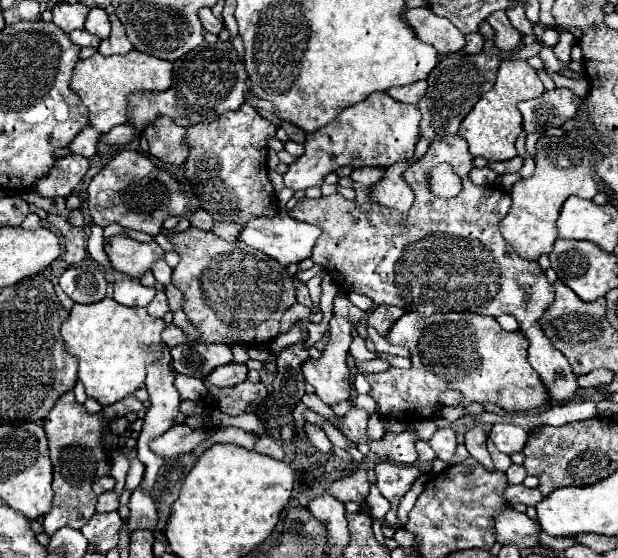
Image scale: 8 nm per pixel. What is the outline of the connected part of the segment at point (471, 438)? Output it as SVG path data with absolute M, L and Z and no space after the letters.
M472 426L472 428L466 430L464 438L466 438L464 444L466 444L470 456L476 458L484 468L494 470L494 464L490 464L490 454L486 450L486 432L484 432L484 428L482 426Z

